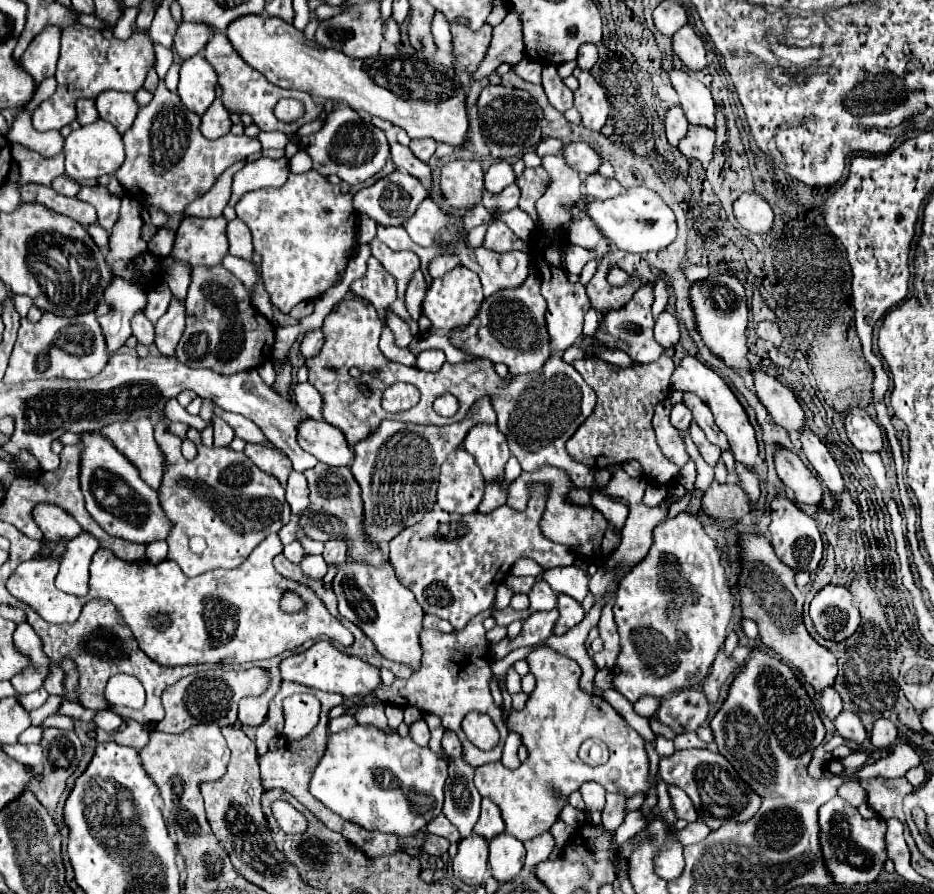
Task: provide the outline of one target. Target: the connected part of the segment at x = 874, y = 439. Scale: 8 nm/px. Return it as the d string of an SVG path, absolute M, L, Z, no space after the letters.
M863 409L849 411L849 415L845 417L845 429L847 429L849 441L859 451L881 451L881 447L883 447L881 429L869 417L867 411L863 411Z

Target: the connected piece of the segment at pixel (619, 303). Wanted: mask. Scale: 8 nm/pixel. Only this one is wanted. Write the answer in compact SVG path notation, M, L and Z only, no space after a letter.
M607 259L601 261L597 273L593 275L593 279L587 283L587 295L591 299L591 307L595 311L599 311L601 315L613 311L613 309L621 309L625 303L631 301L633 293L639 289L639 279L633 277L633 281L625 287L611 287L607 283Z

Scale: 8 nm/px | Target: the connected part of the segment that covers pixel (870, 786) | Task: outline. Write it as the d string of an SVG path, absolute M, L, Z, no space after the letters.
M883 777L863 779L861 787L867 789L867 803L875 809L875 813L881 819L897 817L899 821L903 821L901 801L907 793L913 793L913 789L915 789L905 777L899 777L899 779L883 779Z

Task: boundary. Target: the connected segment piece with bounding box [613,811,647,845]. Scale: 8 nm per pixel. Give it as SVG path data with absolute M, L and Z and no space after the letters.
M639 811L627 813L625 819L623 819L623 823L619 825L619 829L617 829L615 835L613 835L615 843L617 843L617 845L623 845L625 841L629 841L629 837L633 837L633 835L639 833L641 829L645 829L645 825L647 825L647 821L641 819L641 813L639 813Z

